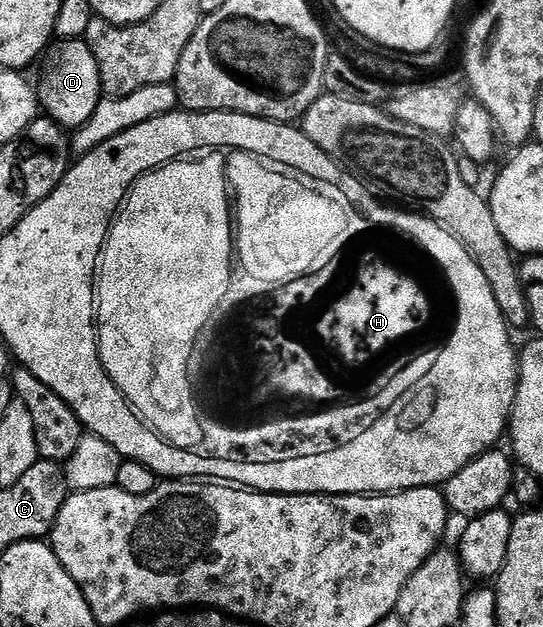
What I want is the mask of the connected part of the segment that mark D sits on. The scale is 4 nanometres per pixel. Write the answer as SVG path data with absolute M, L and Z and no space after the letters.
M83 39L55 41L48 49L43 61L46 70L40 84L37 83L37 101L45 115L62 125L66 130L80 128L93 116L98 102L103 99L101 75L98 74L98 62L94 59Z

